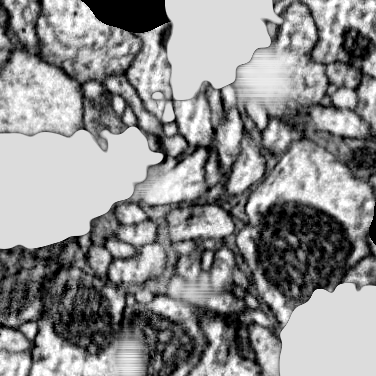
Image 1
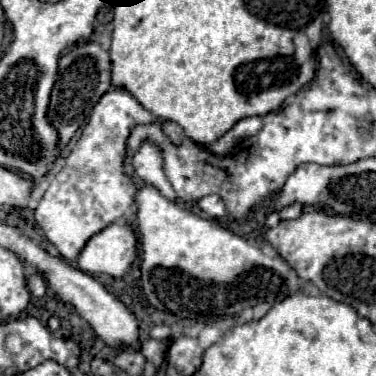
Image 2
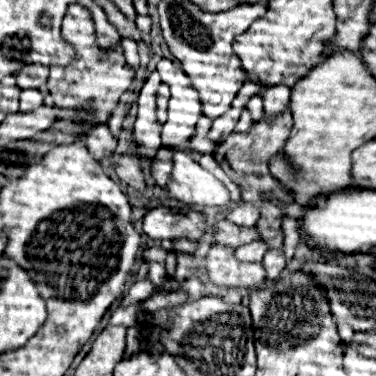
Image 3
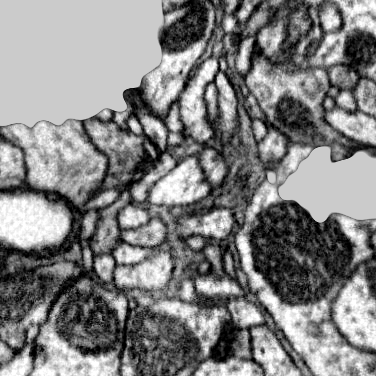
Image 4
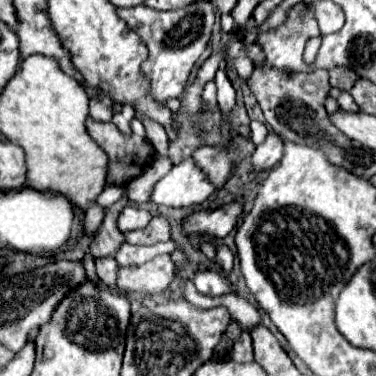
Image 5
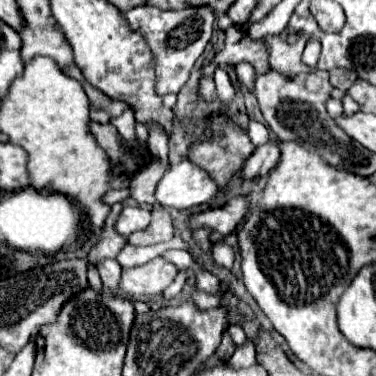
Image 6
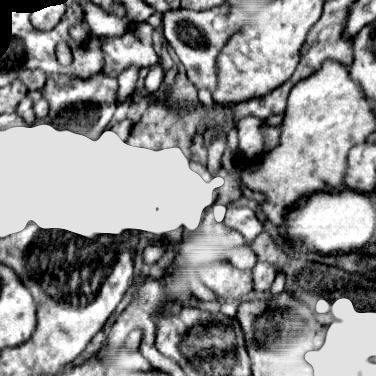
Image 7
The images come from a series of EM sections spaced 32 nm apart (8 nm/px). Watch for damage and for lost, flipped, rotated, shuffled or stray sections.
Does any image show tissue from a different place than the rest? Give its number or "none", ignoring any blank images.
2

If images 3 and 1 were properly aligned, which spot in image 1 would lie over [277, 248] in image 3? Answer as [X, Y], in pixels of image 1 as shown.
[98, 248]

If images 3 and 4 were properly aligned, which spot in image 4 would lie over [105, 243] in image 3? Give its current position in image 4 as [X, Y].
[270, 243]

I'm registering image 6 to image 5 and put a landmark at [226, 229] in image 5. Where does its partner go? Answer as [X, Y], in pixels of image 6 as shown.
[226, 229]

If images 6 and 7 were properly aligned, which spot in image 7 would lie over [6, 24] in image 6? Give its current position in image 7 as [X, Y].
[369, 24]

